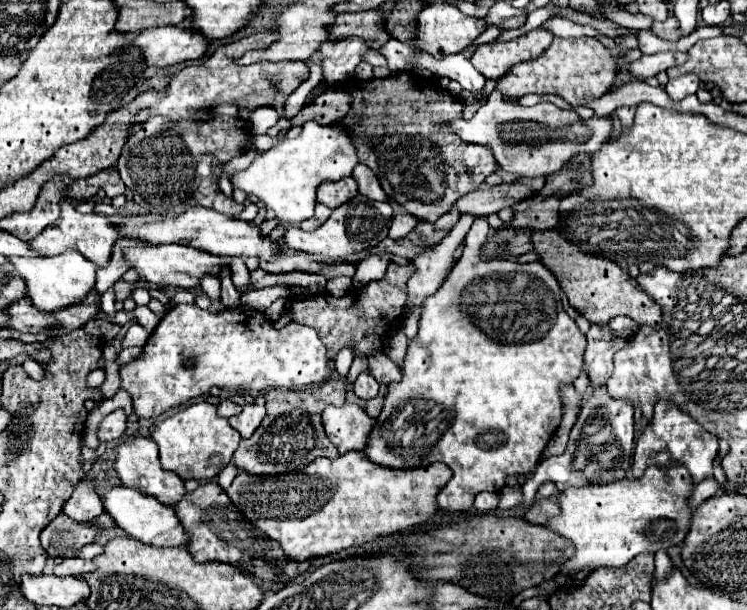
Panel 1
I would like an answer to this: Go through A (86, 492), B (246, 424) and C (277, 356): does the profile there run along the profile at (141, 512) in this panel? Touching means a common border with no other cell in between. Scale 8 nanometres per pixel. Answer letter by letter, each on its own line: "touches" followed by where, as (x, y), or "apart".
A: touches (101, 503)
B: apart
C: apart

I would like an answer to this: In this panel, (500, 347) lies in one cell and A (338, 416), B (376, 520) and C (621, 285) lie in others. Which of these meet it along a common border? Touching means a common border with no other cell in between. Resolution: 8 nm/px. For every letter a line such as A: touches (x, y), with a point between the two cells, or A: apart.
A: touches (368, 433)
B: touches (412, 469)
C: touches (552, 274)

